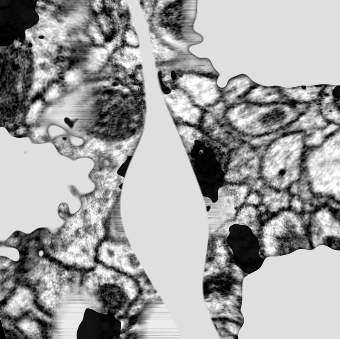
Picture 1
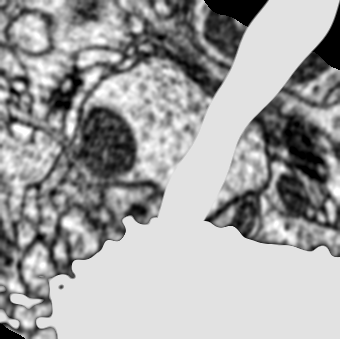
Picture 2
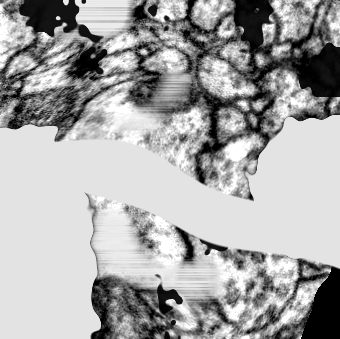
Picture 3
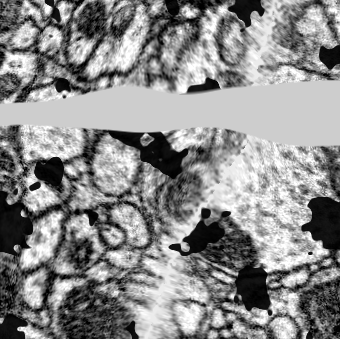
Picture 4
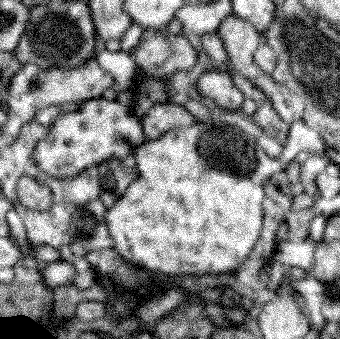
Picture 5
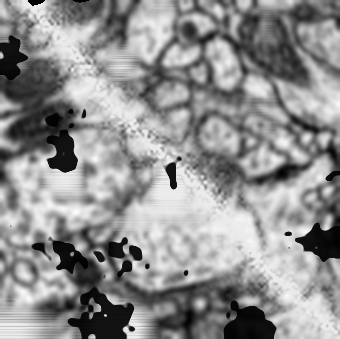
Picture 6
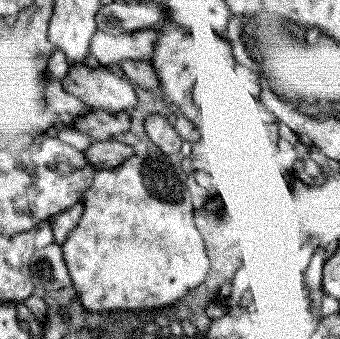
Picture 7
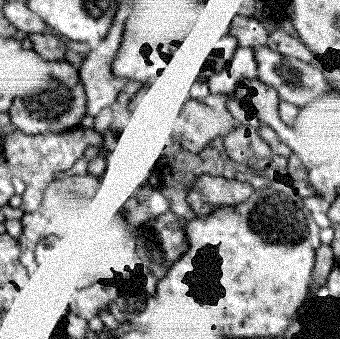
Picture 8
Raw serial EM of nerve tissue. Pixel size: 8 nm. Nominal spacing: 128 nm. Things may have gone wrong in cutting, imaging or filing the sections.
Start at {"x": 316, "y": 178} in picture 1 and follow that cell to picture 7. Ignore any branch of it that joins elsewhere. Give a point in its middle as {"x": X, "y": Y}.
{"x": 73, "y": 20}

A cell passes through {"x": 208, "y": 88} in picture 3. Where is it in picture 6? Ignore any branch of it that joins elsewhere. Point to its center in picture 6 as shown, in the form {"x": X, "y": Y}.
{"x": 173, "y": 124}

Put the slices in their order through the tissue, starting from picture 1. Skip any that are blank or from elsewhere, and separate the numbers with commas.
1, 4, 2, 8, 5, 7, 6, 3

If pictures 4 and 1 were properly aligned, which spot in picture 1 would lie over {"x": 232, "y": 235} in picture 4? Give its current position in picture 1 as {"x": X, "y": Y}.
{"x": 111, "y": 129}

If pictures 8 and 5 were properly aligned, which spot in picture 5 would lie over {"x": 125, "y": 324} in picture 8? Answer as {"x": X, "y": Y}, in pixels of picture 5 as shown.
{"x": 72, "y": 244}

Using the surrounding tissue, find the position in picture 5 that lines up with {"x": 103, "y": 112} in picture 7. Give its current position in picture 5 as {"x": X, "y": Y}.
{"x": 165, "y": 73}

